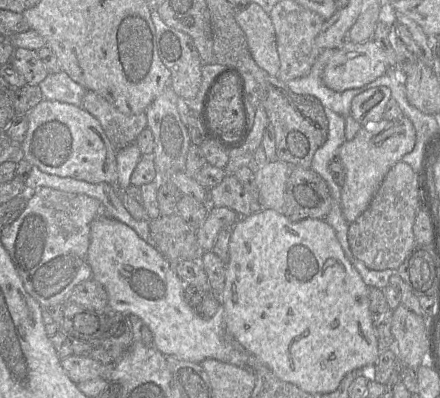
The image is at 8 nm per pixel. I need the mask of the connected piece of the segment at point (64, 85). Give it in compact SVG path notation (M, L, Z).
M64 71L48 74L38 85L44 100L68 103L81 107L86 89L74 82Z

